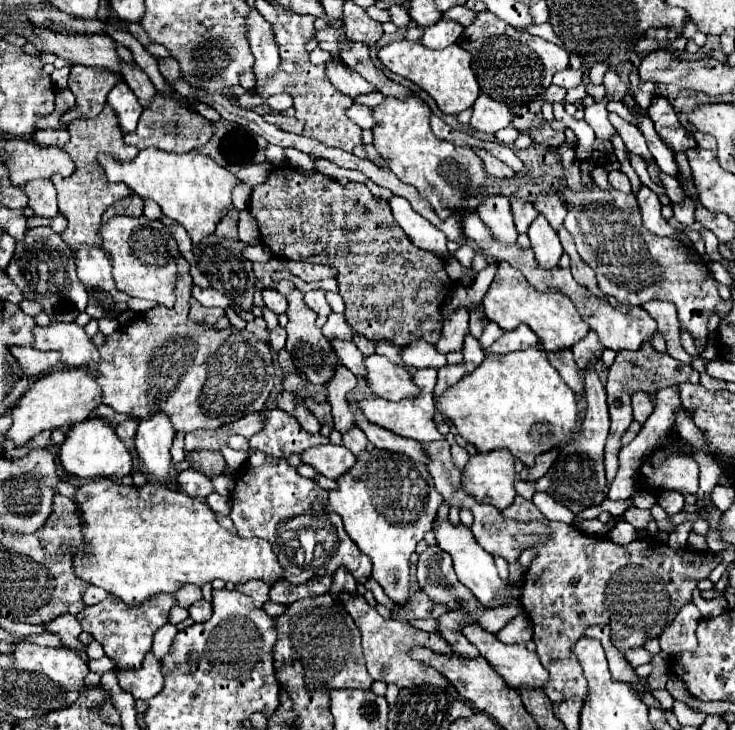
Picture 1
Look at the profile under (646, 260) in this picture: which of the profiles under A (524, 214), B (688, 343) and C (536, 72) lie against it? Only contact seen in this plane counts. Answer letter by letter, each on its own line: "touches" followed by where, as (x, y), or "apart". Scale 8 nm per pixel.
A: apart
B: touches (688, 331)
C: apart

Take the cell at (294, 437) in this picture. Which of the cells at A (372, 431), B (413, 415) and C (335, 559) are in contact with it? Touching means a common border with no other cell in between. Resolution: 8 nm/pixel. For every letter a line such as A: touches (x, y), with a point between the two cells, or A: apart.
A: apart
B: apart
C: touches (267, 453)

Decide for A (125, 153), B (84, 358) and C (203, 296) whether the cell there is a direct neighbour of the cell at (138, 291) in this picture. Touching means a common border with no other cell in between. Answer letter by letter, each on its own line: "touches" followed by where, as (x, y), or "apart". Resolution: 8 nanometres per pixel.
A: touches (100, 236)
B: apart
C: apart

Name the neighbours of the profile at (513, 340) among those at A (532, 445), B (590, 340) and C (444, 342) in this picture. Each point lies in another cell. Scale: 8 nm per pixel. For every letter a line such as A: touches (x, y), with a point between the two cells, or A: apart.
A: touches (512, 351)
B: apart
C: apart

